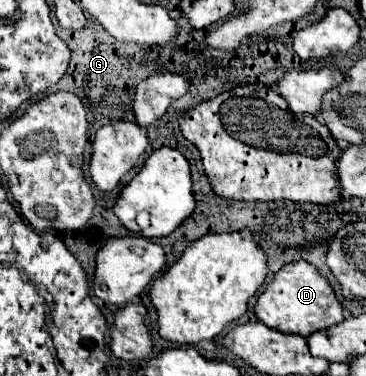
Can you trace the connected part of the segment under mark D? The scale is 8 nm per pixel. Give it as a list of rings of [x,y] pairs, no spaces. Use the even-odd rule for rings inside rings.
[[[306,261],[290,263],[288,267],[282,267],[282,271],[276,273],[274,281],[268,283],[266,291],[258,297],[254,313],[262,323],[266,323],[272,329],[284,333],[298,333],[302,337],[308,337],[316,331],[328,329],[344,321],[344,307],[336,299],[330,281]]]

